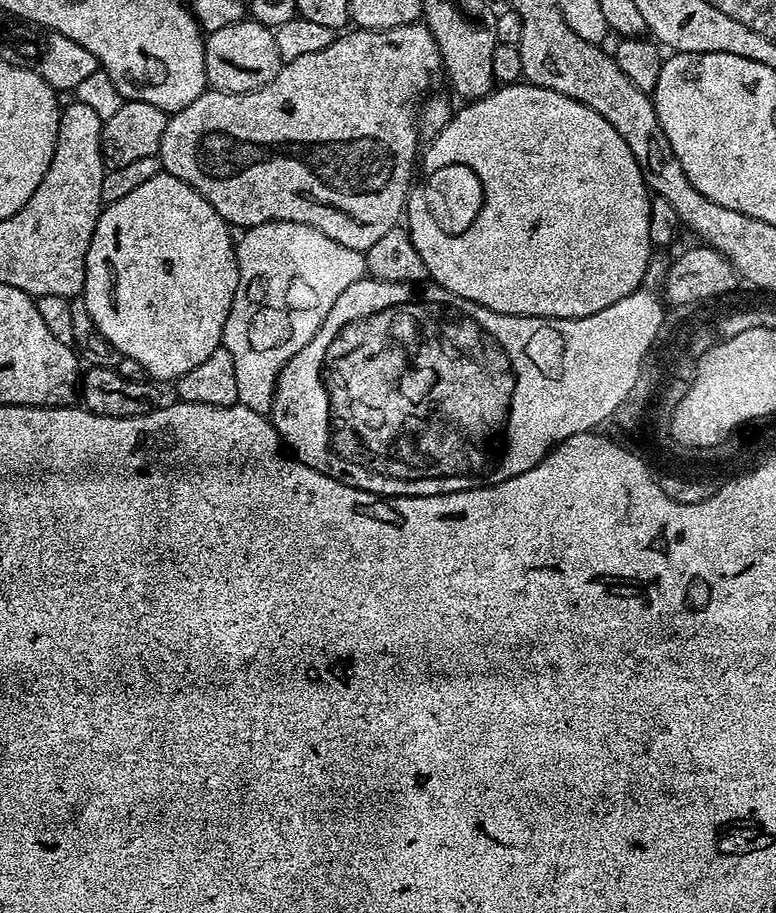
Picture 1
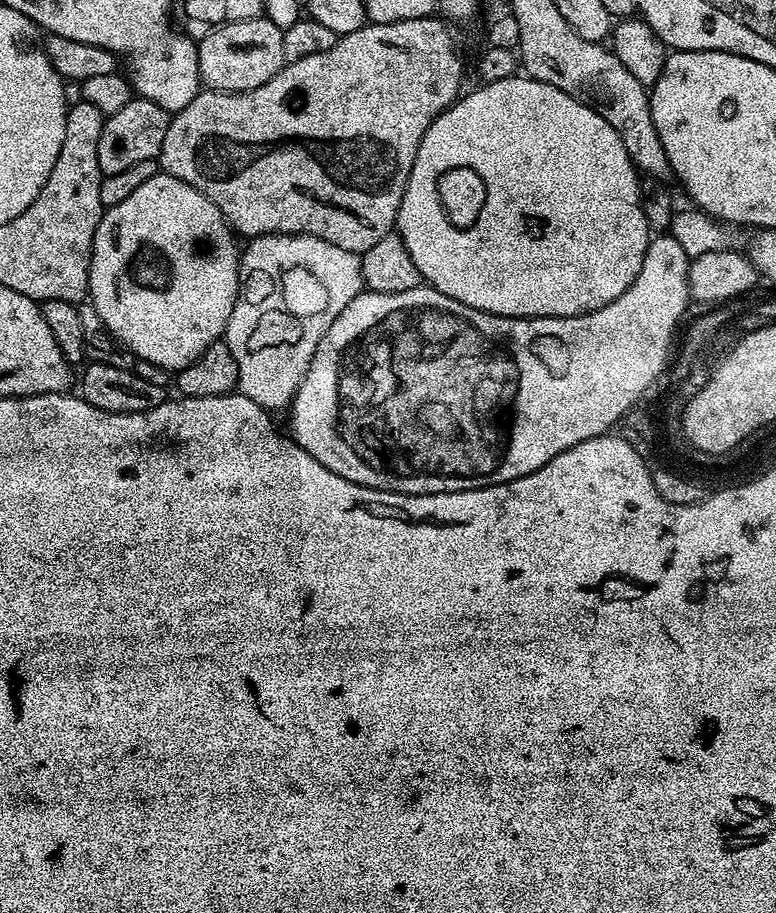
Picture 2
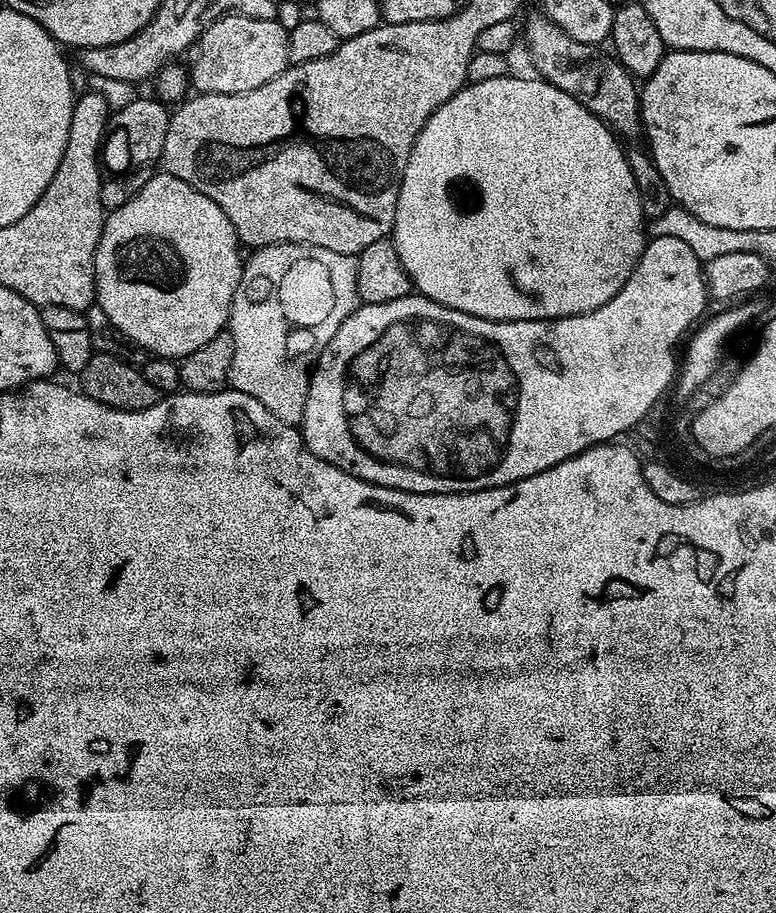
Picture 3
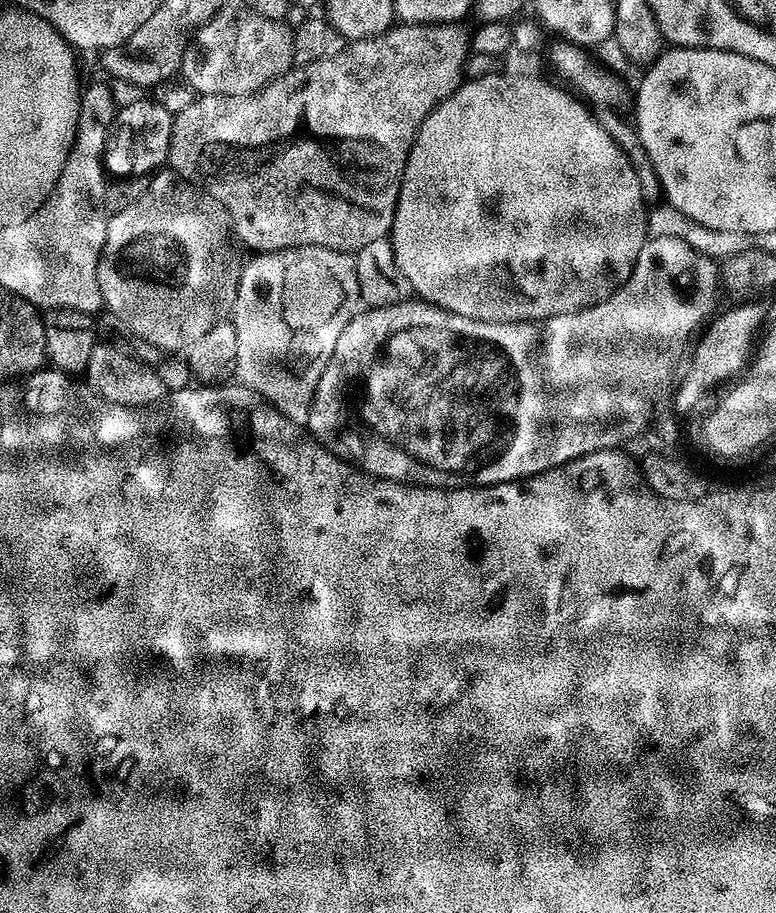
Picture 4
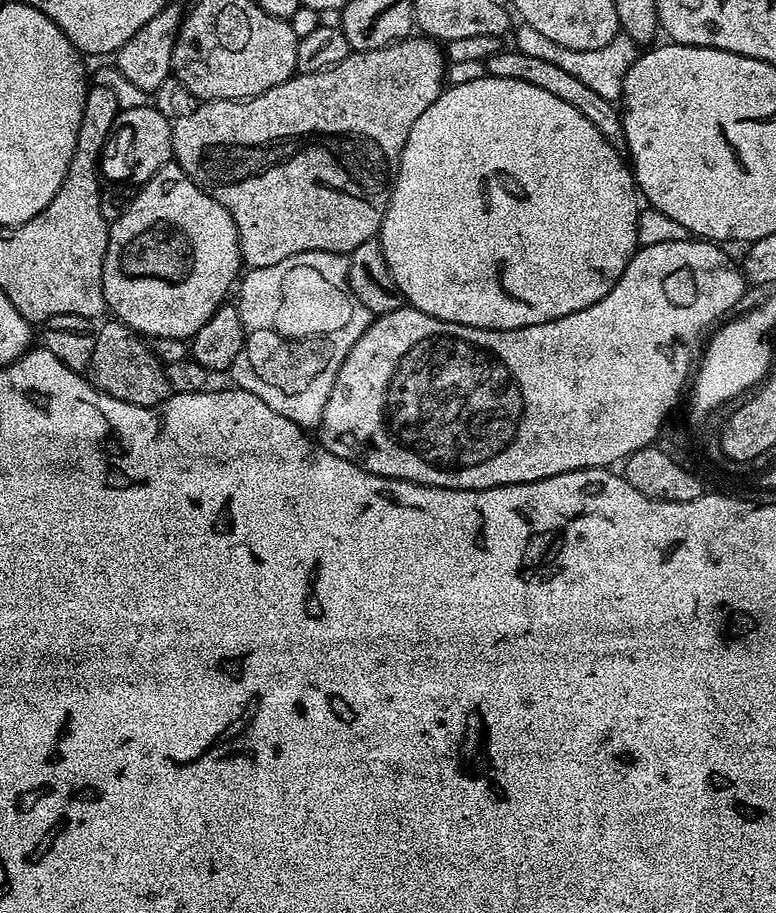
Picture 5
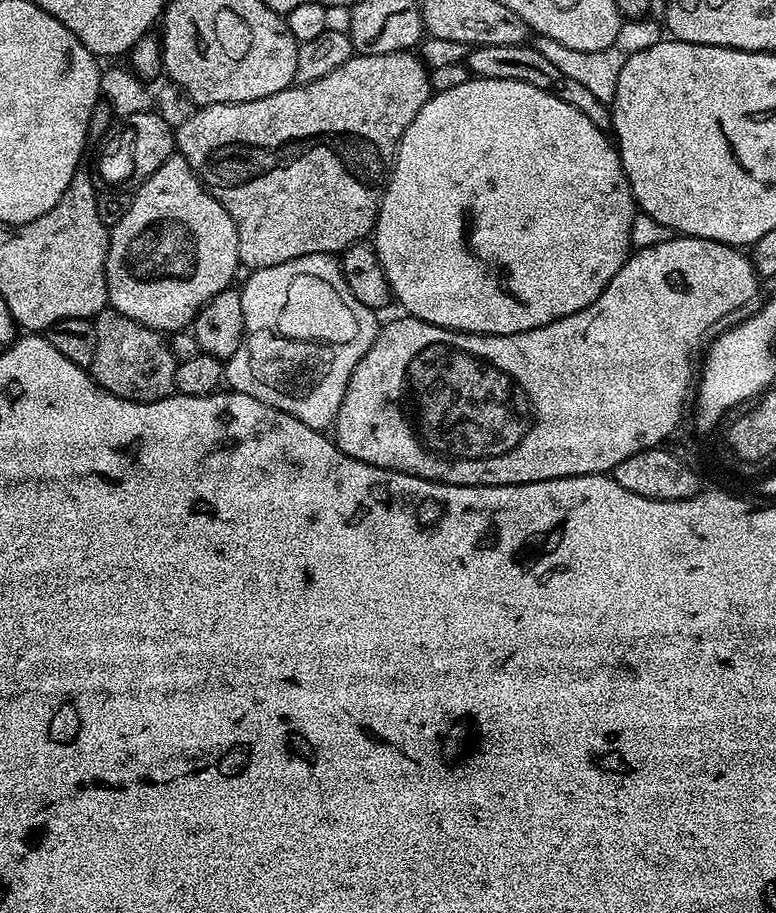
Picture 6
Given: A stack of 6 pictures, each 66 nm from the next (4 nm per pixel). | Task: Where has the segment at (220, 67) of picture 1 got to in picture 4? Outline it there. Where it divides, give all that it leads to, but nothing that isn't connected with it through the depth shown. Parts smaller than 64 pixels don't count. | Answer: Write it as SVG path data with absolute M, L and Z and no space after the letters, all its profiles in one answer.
M225 3L200 28L184 51L180 72L193 88L193 93L202 96L248 96L265 88L271 80L293 67L292 34L284 20L262 18L251 8Z

